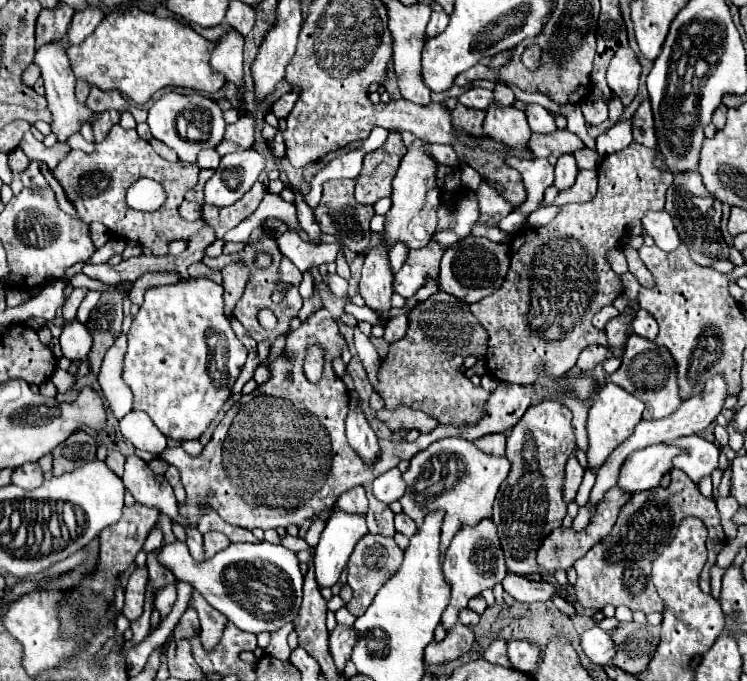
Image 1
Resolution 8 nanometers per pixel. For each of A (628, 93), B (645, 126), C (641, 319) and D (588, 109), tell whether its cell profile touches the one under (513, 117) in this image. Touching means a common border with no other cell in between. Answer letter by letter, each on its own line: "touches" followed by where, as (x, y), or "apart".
A: apart
B: apart
C: apart
D: apart

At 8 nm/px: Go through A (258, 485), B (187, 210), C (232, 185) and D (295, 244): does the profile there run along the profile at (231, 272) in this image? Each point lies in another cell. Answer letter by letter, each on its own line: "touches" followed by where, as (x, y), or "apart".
A: touches (245, 284)
B: apart
C: apart
D: apart

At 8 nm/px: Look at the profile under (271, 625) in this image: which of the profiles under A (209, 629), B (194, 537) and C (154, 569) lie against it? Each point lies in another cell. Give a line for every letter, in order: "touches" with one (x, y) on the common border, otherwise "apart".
A: touches (212, 605)
B: touches (191, 554)
C: touches (165, 566)

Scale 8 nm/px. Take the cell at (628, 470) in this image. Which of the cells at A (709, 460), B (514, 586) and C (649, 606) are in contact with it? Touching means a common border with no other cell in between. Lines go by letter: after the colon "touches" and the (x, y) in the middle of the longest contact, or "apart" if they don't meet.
A: touches (672, 445)
B: apart
C: touches (645, 489)

